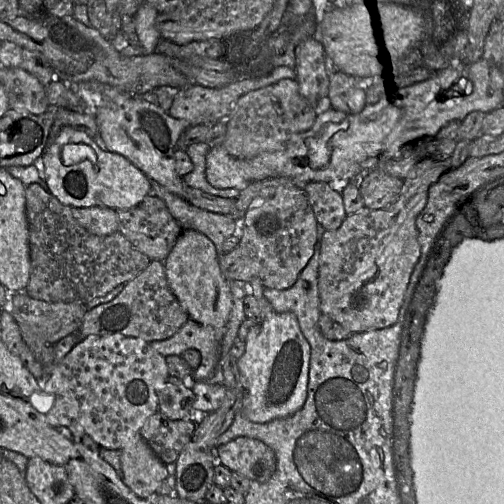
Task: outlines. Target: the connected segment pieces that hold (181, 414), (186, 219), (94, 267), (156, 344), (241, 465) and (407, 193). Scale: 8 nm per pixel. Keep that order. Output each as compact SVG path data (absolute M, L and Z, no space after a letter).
M170 376L158 393L158 412L173 420L189 420L194 414L195 395L191 389L193 382L183 382Z
M151 181L149 195L160 198L183 230L195 230L204 234L215 245L217 254L223 253L225 240L235 235L237 220L229 215L212 213L189 204L155 181Z
M35 183L26 186L25 198L31 262L30 279L25 292L31 298L48 303L85 305L106 295L115 287L126 284L149 266L151 259L119 232L97 236L85 230L73 217L71 207L61 203L42 186Z
M229 282L232 294L232 311L225 327L214 328L212 326L204 326L189 319L170 338L160 341L149 342L151 347L164 356L181 356L188 349L197 350L201 355L201 362L197 368L193 369L193 380L206 381L212 379L216 373L216 369L220 360L220 346L221 355L230 353L231 346L234 344L236 340L239 339L239 327L242 324L242 322L246 319L244 313L243 300L245 296L249 295L249 285L245 284L245 282Z
M239 437L215 449L218 463L251 481L265 483L277 469L275 452L262 441Z
M423 158L413 171L413 173L403 181L403 187L398 199L388 208L372 210L363 207L360 211L345 218L342 225L338 229L326 230L322 236L321 252L319 262L319 305L322 314L327 315L352 334L366 332L377 329L384 329L393 326L397 323L400 309L404 302L405 293L410 282L411 275L420 257L420 244L418 241L418 229L416 227L416 218L426 205L428 191L431 185L441 176L445 171L444 158Z

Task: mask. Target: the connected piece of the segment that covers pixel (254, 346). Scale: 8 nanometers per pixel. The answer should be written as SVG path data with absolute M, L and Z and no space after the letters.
M273 311L252 327L245 340L245 352L237 359L240 382L244 389L242 414L252 422L267 423L288 417L300 410L307 399L311 348L303 336L297 317L291 312Z

